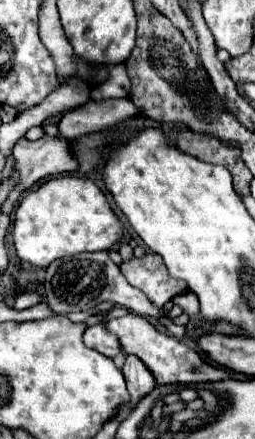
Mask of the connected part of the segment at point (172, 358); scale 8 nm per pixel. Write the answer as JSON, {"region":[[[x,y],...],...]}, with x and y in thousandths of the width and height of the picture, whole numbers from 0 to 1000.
{"region":[[[506,713],[490,722],[443,722],[443,727],[404,727],[404,740],[459,763],[475,790],[490,795],[490,804],[522,804],[537,809],[608,854],[624,877],[655,877],[655,872],[796,872],[796,868],[867,868],[867,863],[898,863],[906,850],[890,841],[867,841],[851,831],[812,827],[765,795],[749,795],[741,786],[725,786],[718,777],[663,768],[631,754],[616,754],[569,722]]]}

